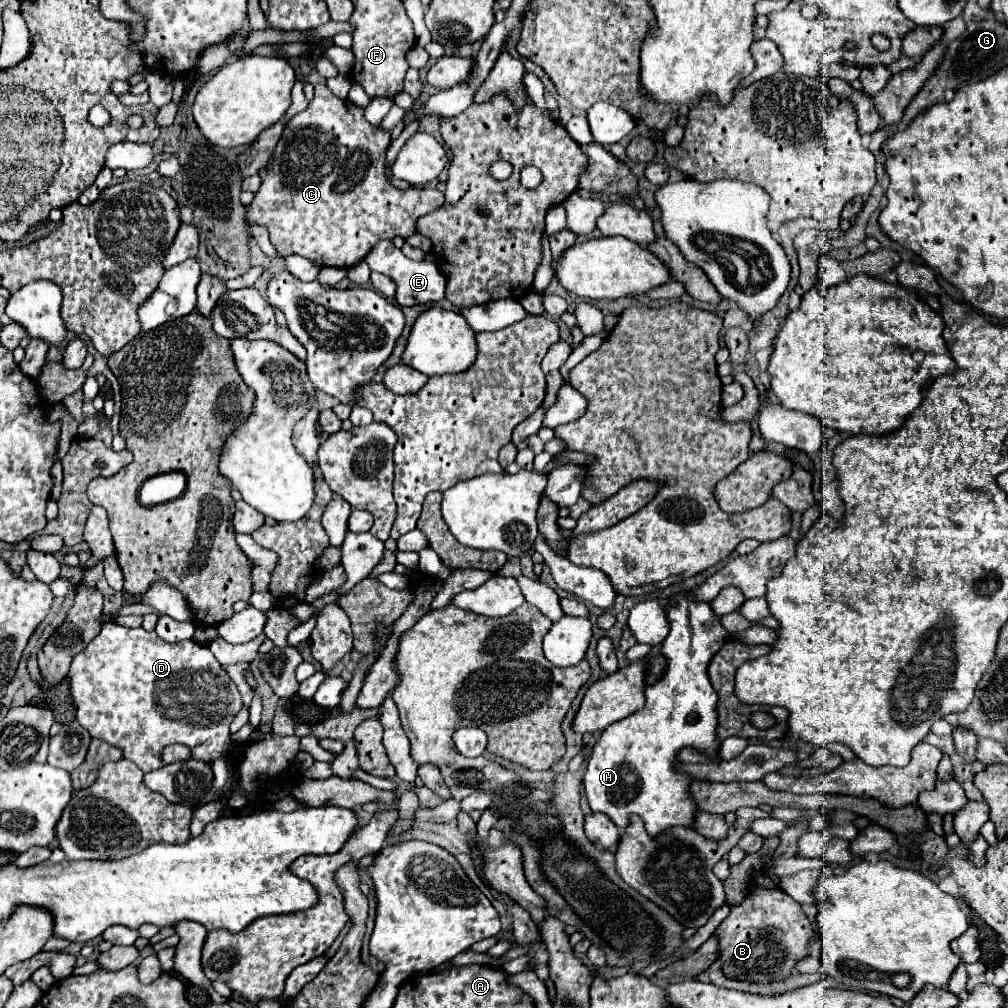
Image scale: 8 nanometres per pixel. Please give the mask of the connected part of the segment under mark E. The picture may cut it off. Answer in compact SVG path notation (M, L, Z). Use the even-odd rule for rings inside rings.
M382 240L378 242L368 256L364 258L366 264L370 266L372 272L382 272L390 276L398 290L396 290L396 302L398 306L418 306L418 304L430 304L430 302L440 302L444 300L444 290L446 290L446 278L438 270L434 262L414 262L406 258L394 244L392 240Z

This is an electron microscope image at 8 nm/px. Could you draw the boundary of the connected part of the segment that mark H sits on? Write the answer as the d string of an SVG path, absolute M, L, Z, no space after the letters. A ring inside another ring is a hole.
M682 594L672 596L668 620L670 634L662 642L662 654L668 658L664 678L646 688L646 706L640 712L610 724L602 732L592 748L584 776L584 790L592 812L610 816L622 830L628 828L630 816L636 814L644 820L650 836L660 836L674 826L694 826L698 806L690 792L690 780L696 778L678 770L680 750L692 748L710 762L720 762L720 742L716 736L718 696L708 680L708 662L729 638L729 633L710 610L710 604L688 602Z

